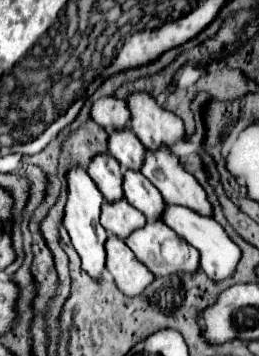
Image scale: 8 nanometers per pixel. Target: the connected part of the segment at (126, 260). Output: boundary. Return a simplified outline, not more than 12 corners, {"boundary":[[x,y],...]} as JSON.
{"boundary":[[114,235],[106,269],[126,295],[140,295],[154,275]]}

